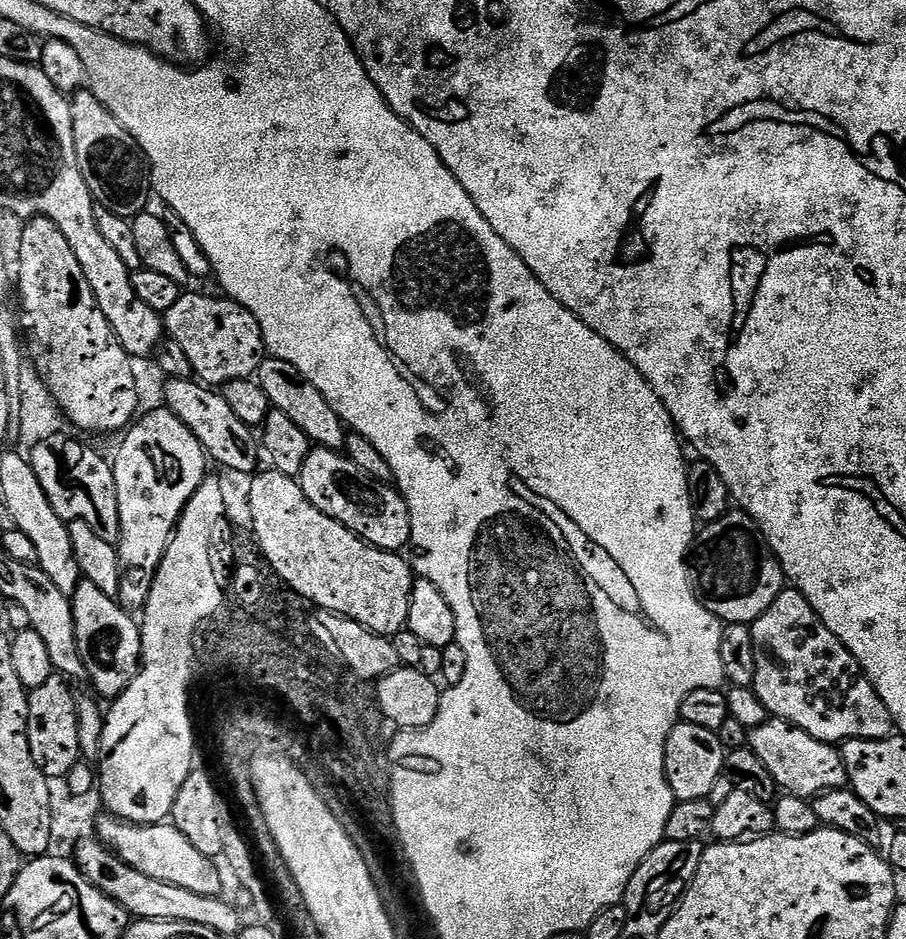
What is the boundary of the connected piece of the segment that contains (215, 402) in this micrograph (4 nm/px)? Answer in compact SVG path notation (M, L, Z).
M167 379L164 383L165 407L175 413L180 421L191 430L205 453L212 457L226 470L238 471L251 475L257 471L260 446L253 429L235 417L221 393L198 383L195 379Z

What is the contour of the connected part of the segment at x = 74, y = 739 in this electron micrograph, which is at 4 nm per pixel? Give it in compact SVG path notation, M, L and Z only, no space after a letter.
M54 674L42 682L42 686L31 689L28 694L28 741L34 766L42 770L49 781L63 781L70 770L81 763L80 743L78 742L78 710L75 691L68 689L69 681Z

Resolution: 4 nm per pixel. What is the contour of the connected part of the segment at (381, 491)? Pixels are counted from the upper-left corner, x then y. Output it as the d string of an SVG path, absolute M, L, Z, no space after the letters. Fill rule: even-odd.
M313 447L312 453L308 455L302 466L298 479L300 489L306 494L306 498L310 498L310 502L314 506L318 506L318 510L322 510L322 514L334 518L342 526L346 526L352 531L355 536L362 537L367 544L373 544L374 547L381 548L384 552L395 553L404 550L400 548L407 549L411 545L410 510L406 506L400 489L387 480L379 480L366 474L366 470L362 470L362 466L349 460L343 451L334 448Z

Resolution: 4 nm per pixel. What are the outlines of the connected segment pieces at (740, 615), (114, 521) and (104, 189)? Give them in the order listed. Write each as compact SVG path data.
M730 510L722 518L703 525L699 529L698 543L694 548L694 568L694 580L698 585L700 601L706 606L706 610L713 612L724 624L751 626L786 587L784 571L776 561L772 547L766 542L759 526L739 510Z
M68 434L46 438L31 445L30 459L54 514L66 522L81 520L86 522L106 542L120 543L120 519L118 518L118 494L112 473L112 464L104 461L92 448L87 448L80 440L71 440Z
M81 90L71 97L72 121L74 122L74 150L78 154L78 170L82 170L82 178L90 190L93 201L101 209L104 208L112 216L125 216L131 218L140 215L149 207L148 192L150 196L150 169L148 159L144 157L144 152L138 146L138 142L110 114L110 110L90 90Z

